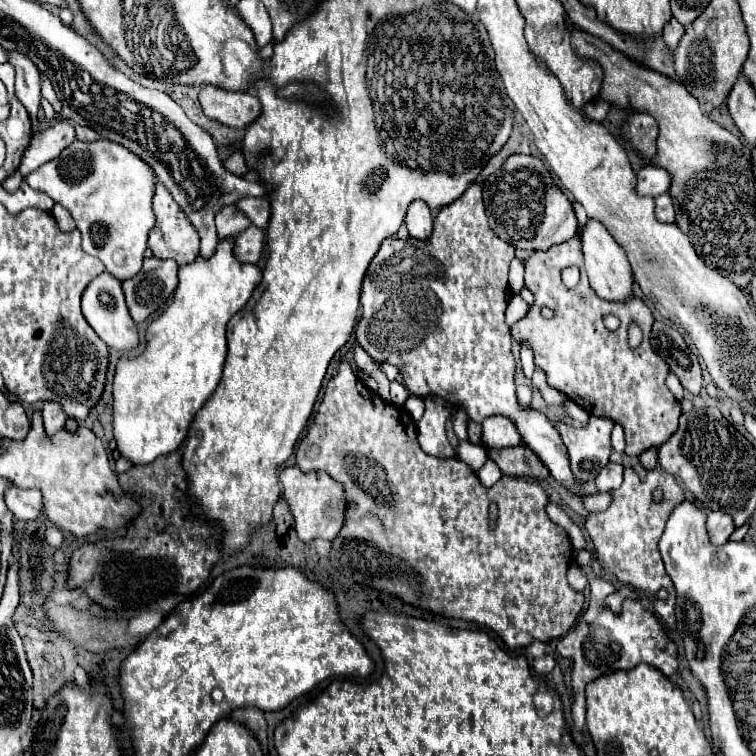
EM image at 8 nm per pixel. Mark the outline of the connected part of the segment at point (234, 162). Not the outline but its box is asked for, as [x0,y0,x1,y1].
[225,151,249,177]

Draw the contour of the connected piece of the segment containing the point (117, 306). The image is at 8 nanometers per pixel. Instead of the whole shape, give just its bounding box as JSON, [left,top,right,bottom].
[81,273,139,351]

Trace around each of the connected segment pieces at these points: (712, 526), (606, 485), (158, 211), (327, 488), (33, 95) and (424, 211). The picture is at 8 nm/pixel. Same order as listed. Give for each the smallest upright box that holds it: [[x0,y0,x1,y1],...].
[[707,511,735,545],[597,463,623,491],[149,181,199,265],[279,465,347,543],[9,53,41,119],[405,201,433,239]]

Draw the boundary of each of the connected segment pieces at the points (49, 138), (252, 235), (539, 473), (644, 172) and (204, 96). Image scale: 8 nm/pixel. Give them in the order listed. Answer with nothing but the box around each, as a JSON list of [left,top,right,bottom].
[[18,121,75,177],[235,225,267,263],[487,445,549,479],[637,167,671,195],[199,85,261,129]]

